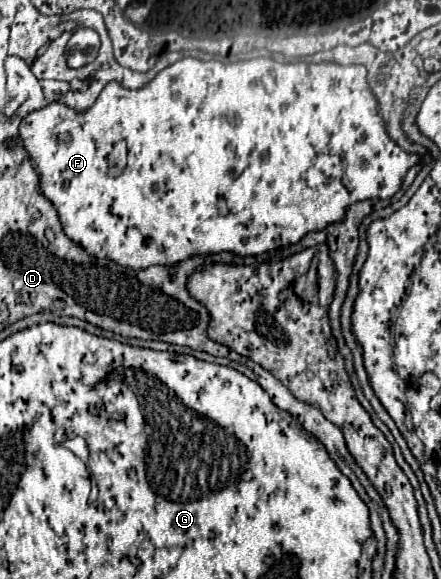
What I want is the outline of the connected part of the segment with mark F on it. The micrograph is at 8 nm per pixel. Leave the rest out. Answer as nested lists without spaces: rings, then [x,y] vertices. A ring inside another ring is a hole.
[[[184,57],[184,59],[178,59],[176,63],[168,65],[166,69],[162,69],[150,83],[146,83],[142,89],[138,91],[132,91],[132,89],[124,89],[120,83],[112,81],[108,83],[102,93],[98,95],[98,99],[94,101],[94,105],[86,111],[86,113],[80,113],[76,109],[70,109],[68,105],[62,105],[62,103],[50,103],[48,107],[40,109],[40,111],[32,111],[28,117],[22,119],[20,123],[20,139],[22,139],[22,145],[26,149],[26,153],[30,155],[30,159],[34,161],[34,167],[38,171],[38,191],[44,193],[44,197],[54,205],[54,209],[58,211],[58,217],[60,217],[60,223],[62,223],[62,229],[64,233],[74,241],[78,243],[80,247],[84,247],[92,257],[96,259],[110,259],[122,267],[128,267],[128,269],[134,269],[134,271],[142,271],[142,269],[148,269],[152,265],[164,265],[164,267],[174,267],[176,263],[180,261],[186,261],[194,255],[212,255],[212,253],[222,253],[222,251],[228,251],[228,253],[234,253],[234,255],[240,255],[240,257],[256,257],[256,255],[262,255],[266,251],[276,251],[280,247],[288,247],[292,243],[298,243],[306,233],[312,233],[312,231],[322,231],[326,229],[328,225],[332,223],[338,223],[338,221],[344,221],[344,215],[346,215],[346,209],[358,201],[366,201],[366,199],[390,199],[398,193],[398,189],[402,187],[402,179],[406,177],[406,171],[414,165],[418,165],[422,161],[420,155],[416,153],[406,153],[398,143],[394,143],[390,139],[390,135],[386,133],[386,127],[384,127],[384,121],[378,113],[378,101],[376,101],[376,95],[372,93],[372,89],[368,87],[368,81],[366,81],[366,67],[364,65],[338,65],[338,63],[278,63],[274,61],[272,57],[256,57],[256,59],[246,59],[246,61],[236,61],[236,63],[220,63],[220,61],[200,61],[200,59],[194,59],[194,57]],[[124,139],[126,145],[128,145],[128,157],[126,157],[126,167],[122,169],[122,173],[118,175],[108,175],[108,153],[112,151],[114,143]]]

